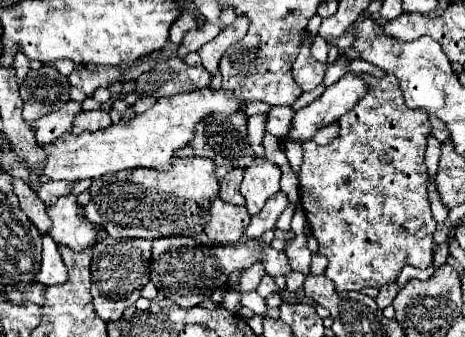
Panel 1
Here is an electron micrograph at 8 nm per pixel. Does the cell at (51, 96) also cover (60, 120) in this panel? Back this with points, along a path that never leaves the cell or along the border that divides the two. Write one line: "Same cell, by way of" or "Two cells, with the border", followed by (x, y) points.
Two cells, with the border (34, 122), (49, 113), (58, 111), (70, 100)

